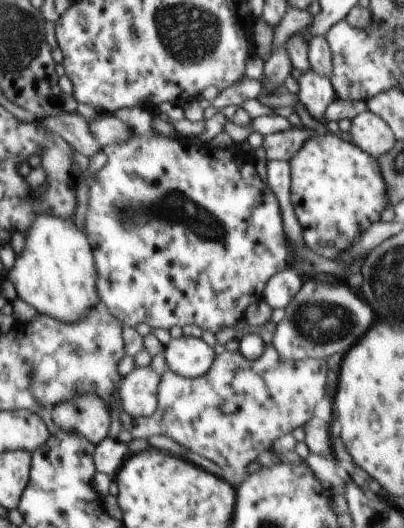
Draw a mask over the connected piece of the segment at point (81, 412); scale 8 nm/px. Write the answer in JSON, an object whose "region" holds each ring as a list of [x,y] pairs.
{"region":[[[77,396],[73,401],[60,403],[53,408],[53,421],[65,433],[74,433],[85,438],[91,445],[102,442],[110,432],[110,408],[97,396]]]}

